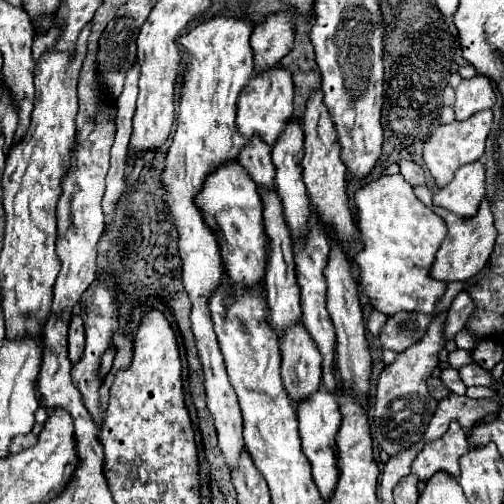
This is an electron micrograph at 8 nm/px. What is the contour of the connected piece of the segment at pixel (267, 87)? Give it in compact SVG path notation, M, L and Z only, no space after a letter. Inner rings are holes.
M276 65L268 71L262 71L254 75L248 85L242 89L242 95L238 97L238 113L236 113L236 123L238 131L250 139L254 133L268 143L274 145L278 135L282 133L282 127L286 127L286 121L292 117L292 99L294 99L294 89L292 89L292 73L284 69L282 65Z

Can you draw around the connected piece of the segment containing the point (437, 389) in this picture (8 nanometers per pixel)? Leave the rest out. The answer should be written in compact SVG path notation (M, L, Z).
M430 377L426 383L428 383L428 391L430 391L430 395L432 395L436 401L442 401L444 397L450 395L450 391L444 387L444 383L442 383L438 377Z

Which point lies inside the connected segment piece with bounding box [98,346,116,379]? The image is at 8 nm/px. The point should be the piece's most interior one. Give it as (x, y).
(107, 358)

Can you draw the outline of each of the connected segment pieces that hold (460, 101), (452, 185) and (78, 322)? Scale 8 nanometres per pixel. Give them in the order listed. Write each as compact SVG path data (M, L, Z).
M476 75L472 79L464 79L456 87L456 103L454 103L454 113L458 121L468 119L470 115L482 111L482 109L492 109L496 103L496 89L490 79L484 79L482 75Z
M474 161L470 165L462 165L454 173L454 179L434 193L432 201L434 205L460 217L474 217L484 197L484 165Z
M72 317L72 321L70 321L68 353L70 353L70 361L72 363L78 363L82 353L84 353L84 325L82 325L82 317Z

